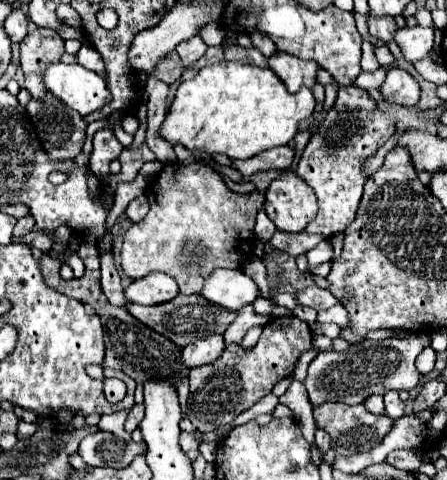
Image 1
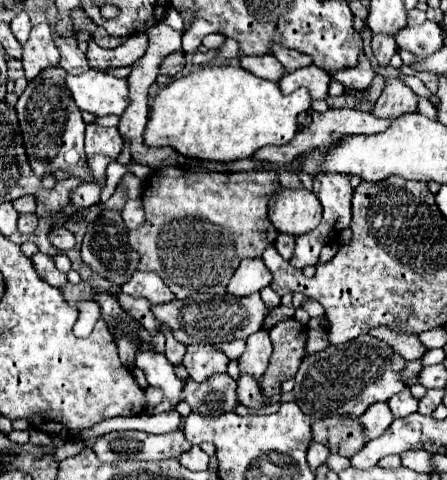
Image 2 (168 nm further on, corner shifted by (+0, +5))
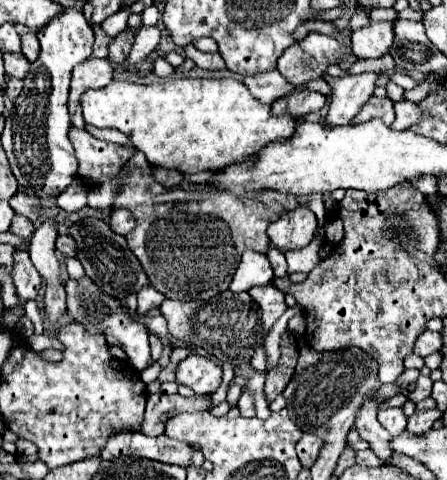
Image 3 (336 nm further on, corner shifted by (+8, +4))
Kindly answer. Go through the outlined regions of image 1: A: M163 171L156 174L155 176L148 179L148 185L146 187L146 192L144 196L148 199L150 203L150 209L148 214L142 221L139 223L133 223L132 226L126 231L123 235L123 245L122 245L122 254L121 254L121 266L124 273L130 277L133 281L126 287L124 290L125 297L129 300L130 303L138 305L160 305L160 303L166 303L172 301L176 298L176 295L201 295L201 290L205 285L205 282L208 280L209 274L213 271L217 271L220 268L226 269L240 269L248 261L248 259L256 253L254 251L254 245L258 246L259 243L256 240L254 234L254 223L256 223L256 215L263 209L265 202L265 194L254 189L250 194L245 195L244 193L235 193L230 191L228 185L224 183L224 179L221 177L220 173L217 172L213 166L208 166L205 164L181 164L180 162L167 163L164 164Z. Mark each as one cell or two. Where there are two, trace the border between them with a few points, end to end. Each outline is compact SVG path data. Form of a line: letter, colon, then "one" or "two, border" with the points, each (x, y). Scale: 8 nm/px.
A: two, border (133, 280), (154, 270), (166, 272), (174, 279), (179, 293)

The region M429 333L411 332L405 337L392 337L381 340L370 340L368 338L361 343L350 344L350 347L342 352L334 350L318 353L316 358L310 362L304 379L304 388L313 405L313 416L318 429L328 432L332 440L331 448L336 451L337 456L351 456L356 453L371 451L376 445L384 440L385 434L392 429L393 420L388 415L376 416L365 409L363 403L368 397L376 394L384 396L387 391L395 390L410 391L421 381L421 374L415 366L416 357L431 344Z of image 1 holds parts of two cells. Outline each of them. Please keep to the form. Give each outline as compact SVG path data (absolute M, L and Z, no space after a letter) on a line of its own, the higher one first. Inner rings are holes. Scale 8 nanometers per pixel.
M411 332L405 337L381 340L368 338L361 343L350 344L342 352L334 350L318 353L310 362L304 379L304 388L313 408L324 402L344 402L346 405L361 405L370 396L384 396L387 391L410 391L421 381L415 366L416 357L431 344L429 333Z
M324 402L313 408L313 416L318 429L328 432L332 440L331 448L337 456L351 456L371 451L384 440L385 434L392 429L393 420L388 415L376 416L365 409L364 405L346 405L344 402Z

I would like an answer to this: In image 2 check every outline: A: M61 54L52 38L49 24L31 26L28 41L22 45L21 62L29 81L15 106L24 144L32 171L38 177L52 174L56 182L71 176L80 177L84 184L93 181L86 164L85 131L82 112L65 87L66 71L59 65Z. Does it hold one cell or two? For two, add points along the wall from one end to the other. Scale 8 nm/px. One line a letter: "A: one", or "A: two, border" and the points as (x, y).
A: two, border (58, 65), (48, 67), (29, 81)

